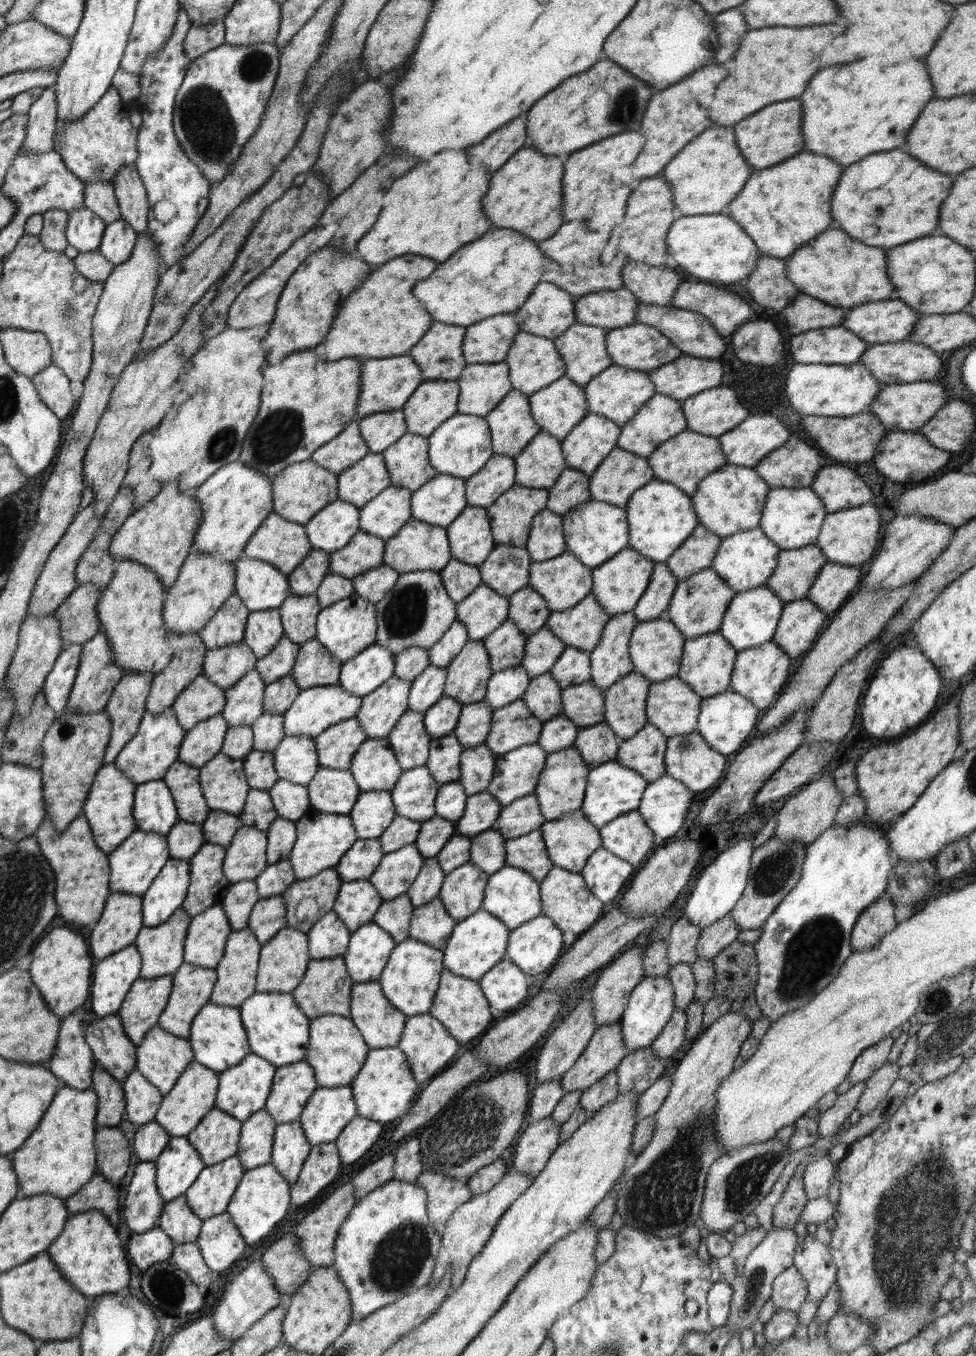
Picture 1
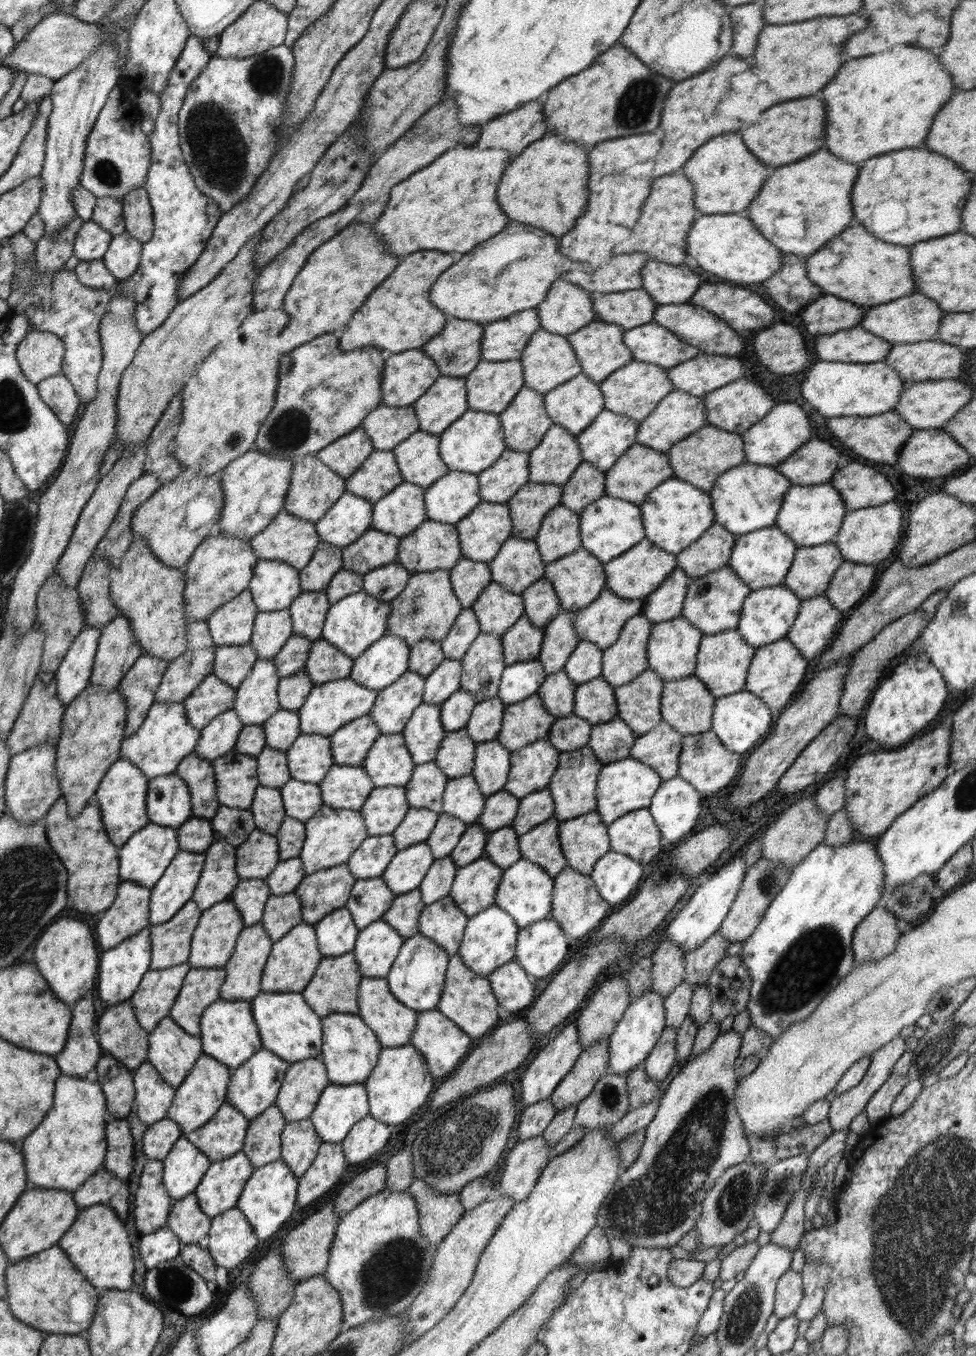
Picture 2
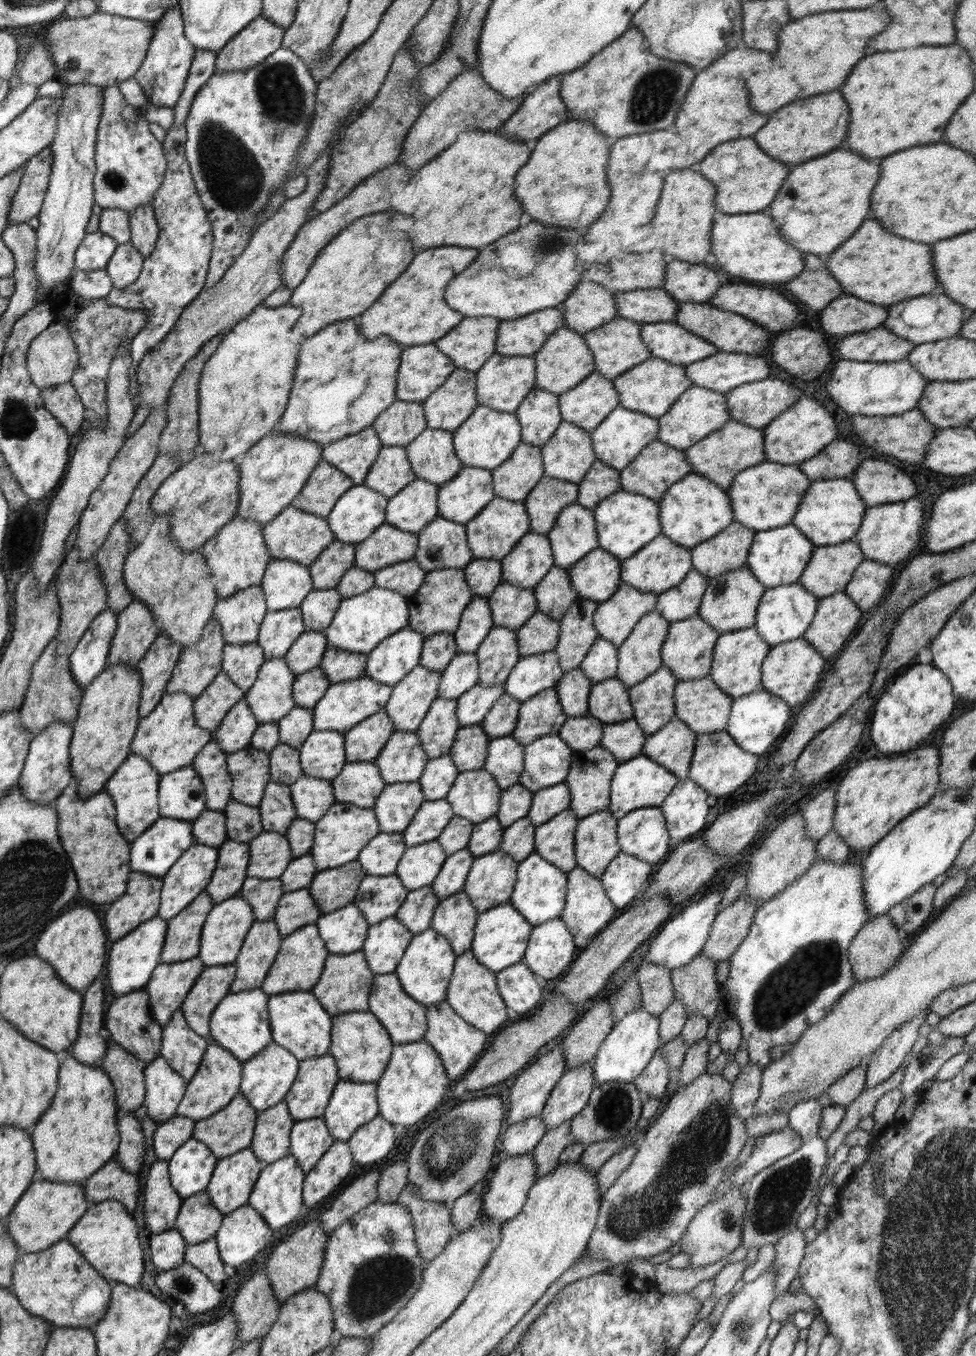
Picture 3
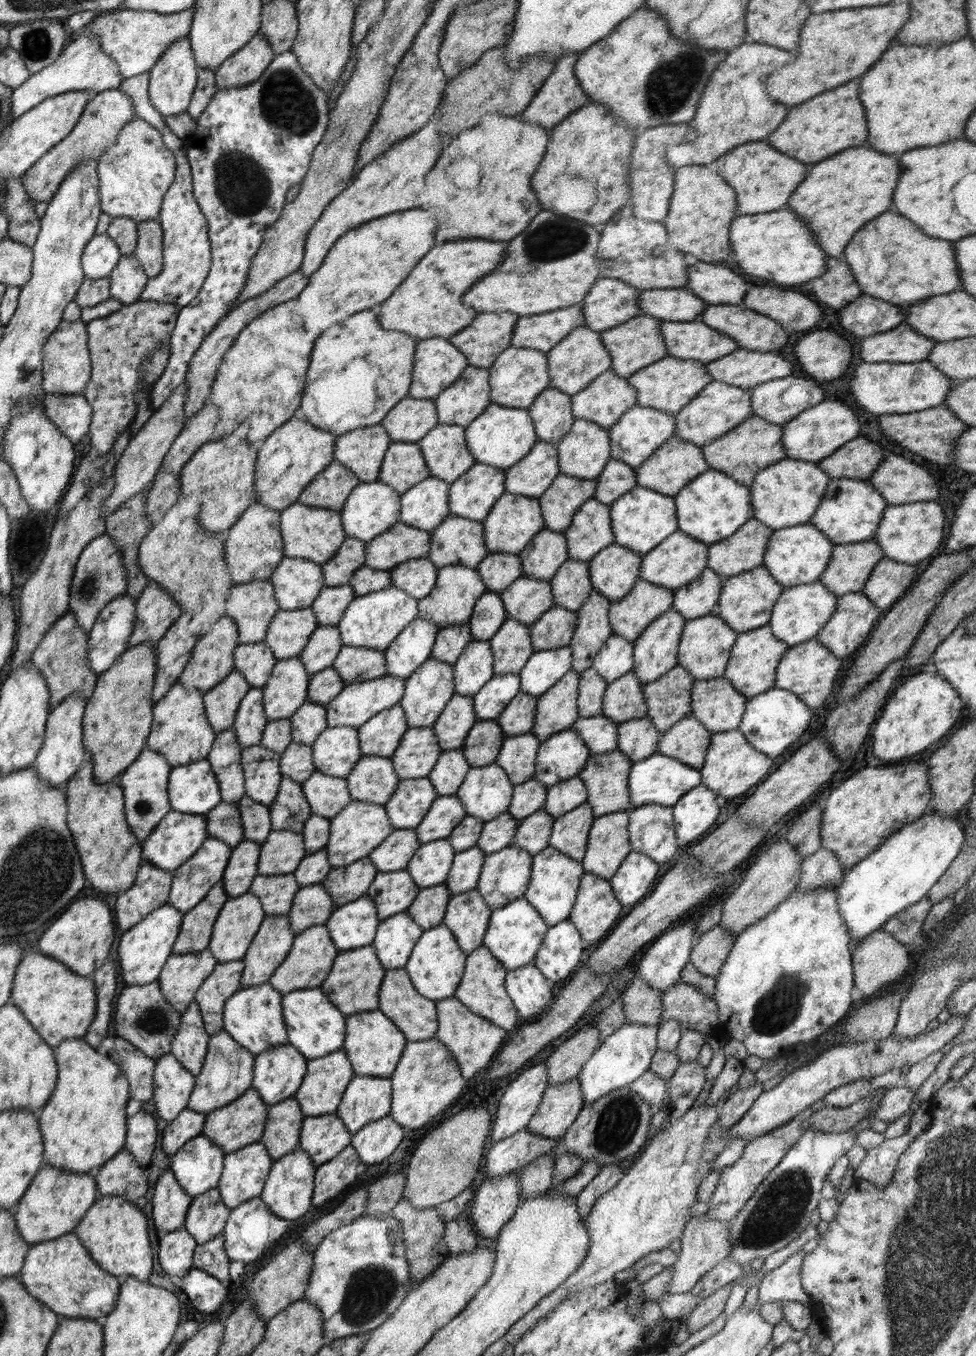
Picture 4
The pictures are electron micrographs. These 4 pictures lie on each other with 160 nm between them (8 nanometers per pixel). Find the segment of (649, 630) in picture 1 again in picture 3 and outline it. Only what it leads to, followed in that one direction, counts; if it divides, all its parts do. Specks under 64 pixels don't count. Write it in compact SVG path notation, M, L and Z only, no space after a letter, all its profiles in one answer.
M698 614L670 623L661 650L663 666L669 668L680 681L708 677L717 638L721 635Z

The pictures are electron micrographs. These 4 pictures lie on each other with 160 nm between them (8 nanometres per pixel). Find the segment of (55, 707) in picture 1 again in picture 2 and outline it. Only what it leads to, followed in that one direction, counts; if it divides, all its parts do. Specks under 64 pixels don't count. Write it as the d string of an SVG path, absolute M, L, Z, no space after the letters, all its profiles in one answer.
M83 628L72 641L55 672L56 694L66 705L89 686L101 630L102 628Z

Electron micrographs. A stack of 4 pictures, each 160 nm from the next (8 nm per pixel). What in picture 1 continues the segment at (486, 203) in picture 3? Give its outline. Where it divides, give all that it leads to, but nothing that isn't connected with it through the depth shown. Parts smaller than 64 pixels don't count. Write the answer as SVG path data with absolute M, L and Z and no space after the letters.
M451 149L437 153L422 165L416 164L402 178L396 179L386 192L384 208L372 228L358 241L353 253L355 257L377 266L394 256L412 252L444 262L460 246L480 238L486 230L492 230L482 206L490 180L490 174L484 168L472 166L465 151L452 152Z

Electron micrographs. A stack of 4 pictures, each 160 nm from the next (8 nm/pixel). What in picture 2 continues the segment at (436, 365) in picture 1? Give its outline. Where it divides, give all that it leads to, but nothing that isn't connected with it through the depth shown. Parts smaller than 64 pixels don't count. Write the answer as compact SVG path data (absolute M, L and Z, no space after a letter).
M449 317L444 328L420 348L435 363L440 375L466 377L481 361L484 323Z

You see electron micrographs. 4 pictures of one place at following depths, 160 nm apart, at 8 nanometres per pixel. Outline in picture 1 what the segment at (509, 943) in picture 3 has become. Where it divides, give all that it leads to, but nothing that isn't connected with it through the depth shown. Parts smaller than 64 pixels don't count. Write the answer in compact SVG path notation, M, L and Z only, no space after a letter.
M482 908L474 914L457 921L443 950L444 969L479 983L479 980L492 969L492 966L496 966L500 961L507 959L509 932L510 930L501 920Z

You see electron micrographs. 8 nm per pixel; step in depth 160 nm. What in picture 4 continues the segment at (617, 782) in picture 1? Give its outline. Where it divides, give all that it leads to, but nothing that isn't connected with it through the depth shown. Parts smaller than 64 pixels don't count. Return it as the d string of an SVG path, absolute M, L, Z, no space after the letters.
M656 753L648 756L648 759L634 761L628 775L628 790L630 797L631 810L634 807L643 804L661 804L662 806L673 807L688 790L697 787L702 782L702 775L699 770L690 768L680 761L676 761L671 757L666 757Z

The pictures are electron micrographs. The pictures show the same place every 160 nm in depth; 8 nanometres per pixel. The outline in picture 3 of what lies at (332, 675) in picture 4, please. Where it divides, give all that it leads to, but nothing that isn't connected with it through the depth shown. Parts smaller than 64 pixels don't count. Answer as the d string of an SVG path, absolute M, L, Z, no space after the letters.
M318 666L308 672L296 675L295 681L292 683L292 696L296 707L314 708L318 700L320 700L331 680Z

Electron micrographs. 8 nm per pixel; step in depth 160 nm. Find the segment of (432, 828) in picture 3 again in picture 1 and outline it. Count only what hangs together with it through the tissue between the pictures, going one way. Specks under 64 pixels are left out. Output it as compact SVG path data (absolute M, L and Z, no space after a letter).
M396 816L379 836L382 852L394 852L407 844L414 843L421 824L422 821L416 822L405 816Z

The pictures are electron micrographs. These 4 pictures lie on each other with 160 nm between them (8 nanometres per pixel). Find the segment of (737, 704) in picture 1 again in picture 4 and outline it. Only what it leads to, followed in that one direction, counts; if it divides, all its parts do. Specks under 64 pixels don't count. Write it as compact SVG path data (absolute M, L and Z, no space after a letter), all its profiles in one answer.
M774 687L747 700L746 710L737 729L758 752L773 760L808 730L813 715L811 710L799 696Z

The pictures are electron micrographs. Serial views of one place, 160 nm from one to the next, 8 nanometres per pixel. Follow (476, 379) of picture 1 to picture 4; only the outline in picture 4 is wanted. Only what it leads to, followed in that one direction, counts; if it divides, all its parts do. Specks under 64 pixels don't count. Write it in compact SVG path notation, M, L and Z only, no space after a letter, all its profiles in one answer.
M510 345L496 357L487 371L491 402L508 408L527 409L536 396L549 386L547 353L534 348L518 348Z

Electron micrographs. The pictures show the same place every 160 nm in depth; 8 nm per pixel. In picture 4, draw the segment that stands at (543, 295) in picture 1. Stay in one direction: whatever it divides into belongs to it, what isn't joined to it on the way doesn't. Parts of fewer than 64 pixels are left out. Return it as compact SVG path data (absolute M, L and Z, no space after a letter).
M596 279L581 302L585 326L601 333L641 314L639 292L622 280Z

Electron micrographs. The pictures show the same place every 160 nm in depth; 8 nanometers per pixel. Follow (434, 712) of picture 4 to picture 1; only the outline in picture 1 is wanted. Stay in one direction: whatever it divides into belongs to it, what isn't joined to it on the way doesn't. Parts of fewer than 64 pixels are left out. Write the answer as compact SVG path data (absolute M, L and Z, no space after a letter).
M392 676L362 697L362 706L355 717L368 739L390 734L398 719L408 710L411 686L412 681Z

